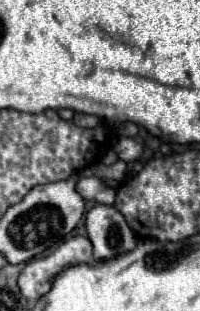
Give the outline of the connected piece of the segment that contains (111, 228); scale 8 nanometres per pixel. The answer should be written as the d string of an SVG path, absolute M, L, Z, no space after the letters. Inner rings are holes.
M96 204L86 214L88 238L94 246L94 260L110 260L136 248L136 236L114 206Z

